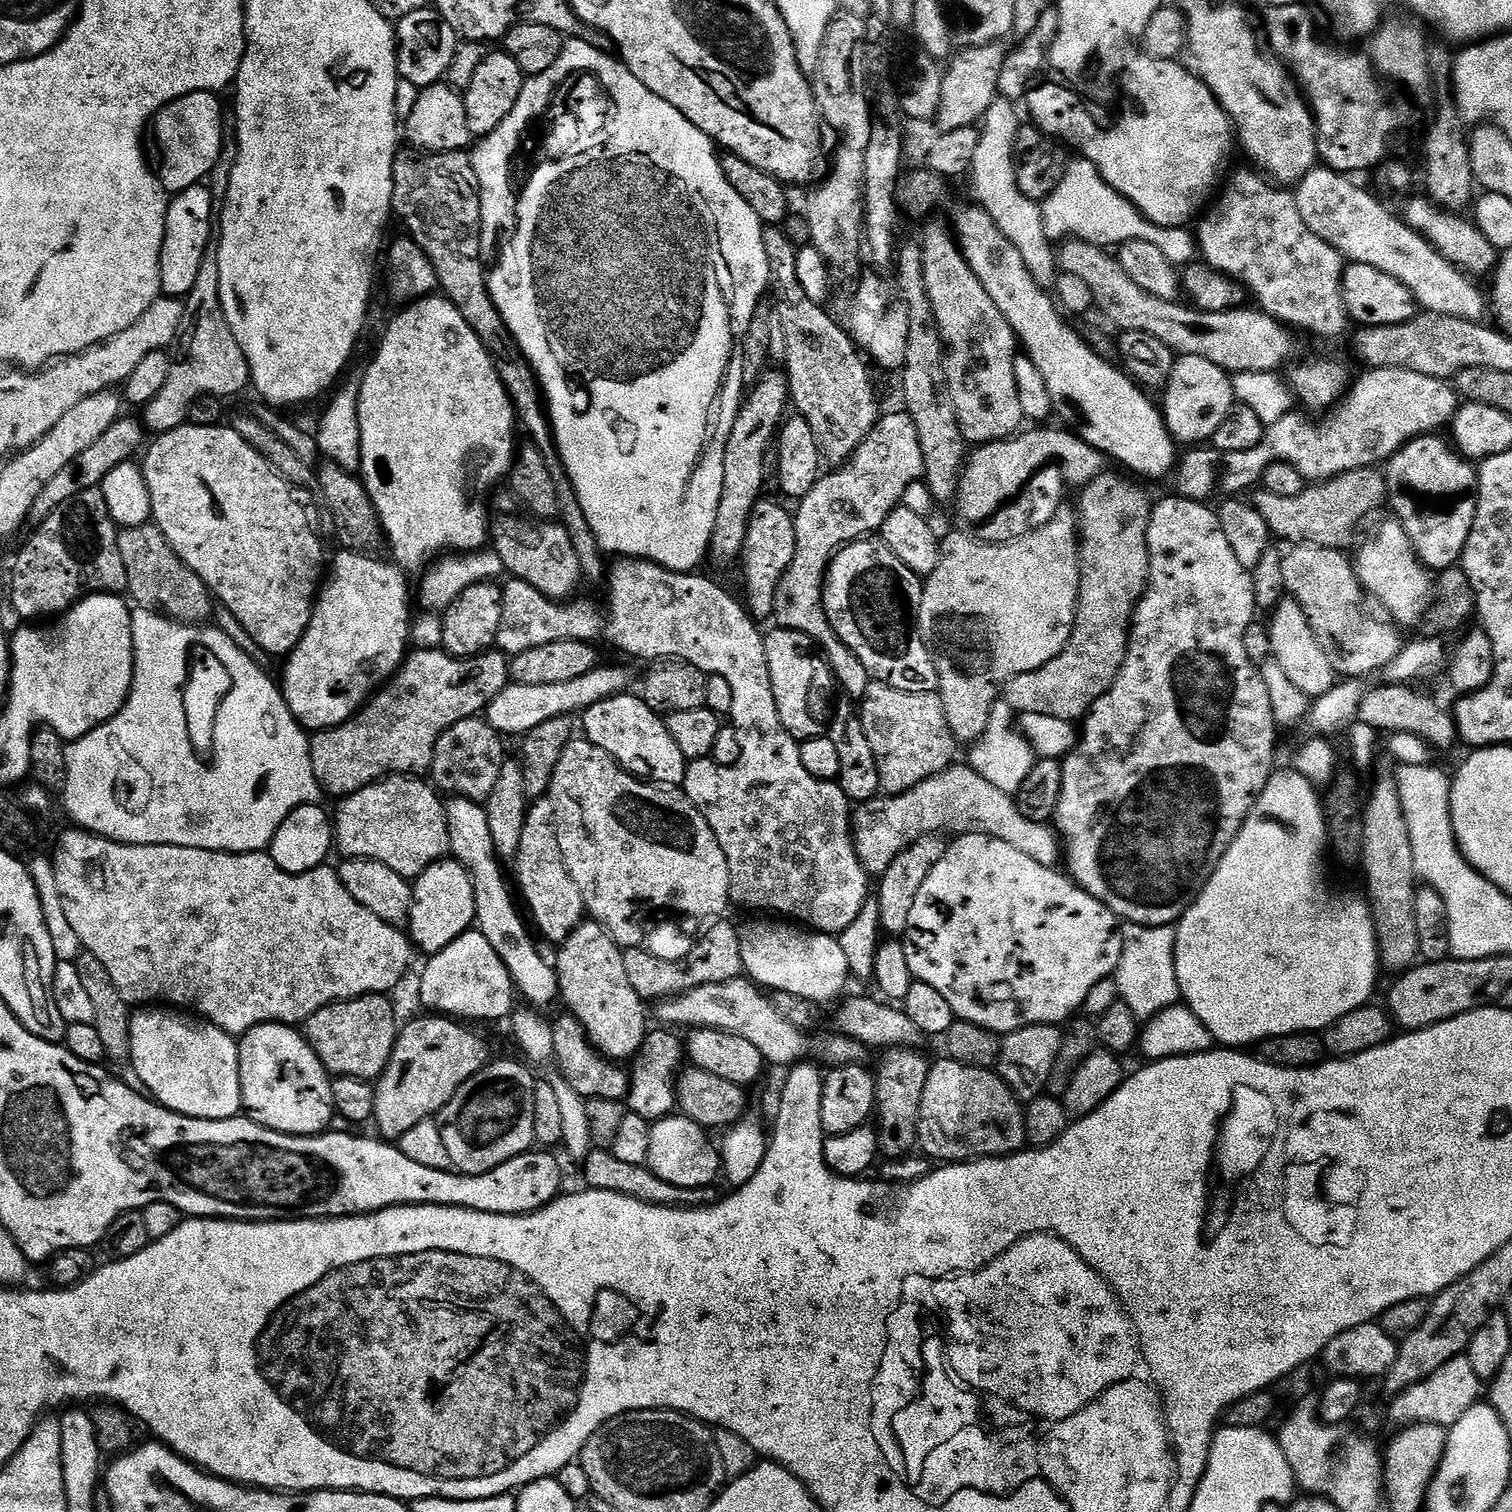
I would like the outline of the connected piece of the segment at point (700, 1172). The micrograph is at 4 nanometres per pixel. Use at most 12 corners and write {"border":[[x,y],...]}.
{"border":[[656,1026],[630,1061],[627,1111],[652,1124],[646,1167],[715,1185],[719,1149],[677,1111],[686,1044]]}

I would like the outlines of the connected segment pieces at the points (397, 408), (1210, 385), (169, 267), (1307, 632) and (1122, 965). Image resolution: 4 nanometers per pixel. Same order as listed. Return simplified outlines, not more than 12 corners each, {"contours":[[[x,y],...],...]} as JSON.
{"contours":[[[443,295],[360,380],[358,475],[419,573],[490,540],[510,398]],[[1176,356],[1162,389],[1173,440],[1200,446],[1237,403],[1232,376]],[[212,192],[169,199],[163,295],[188,297],[214,236]],[[1285,598],[1267,625],[1271,657],[1317,698],[1338,674],[1306,610]],[[1125,923],[1114,973],[1137,1020],[1181,1003],[1176,929]]]}

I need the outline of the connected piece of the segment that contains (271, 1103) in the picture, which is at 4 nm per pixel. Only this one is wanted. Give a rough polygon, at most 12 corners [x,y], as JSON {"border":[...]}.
{"border":[[295,1027],[239,1037],[240,1103],[287,1136],[334,1120],[333,1077]]}

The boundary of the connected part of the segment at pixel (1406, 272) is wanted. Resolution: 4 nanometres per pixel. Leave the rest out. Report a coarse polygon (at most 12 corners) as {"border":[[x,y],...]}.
{"border":[[1317,166],[1302,222],[1423,311],[1483,321],[1479,283],[1355,179]]}

